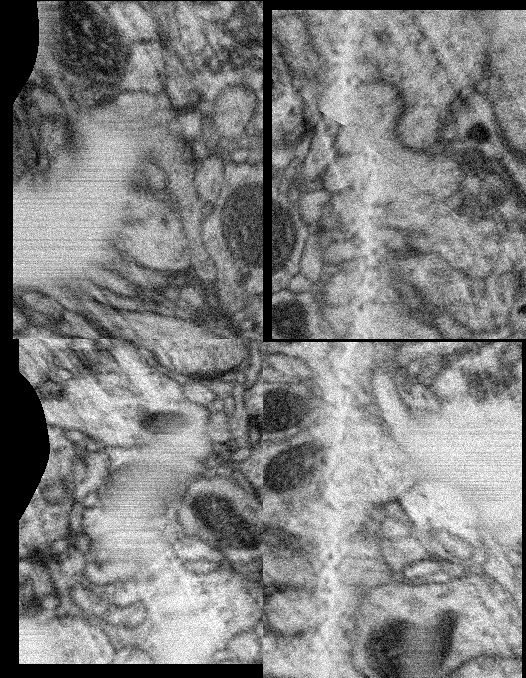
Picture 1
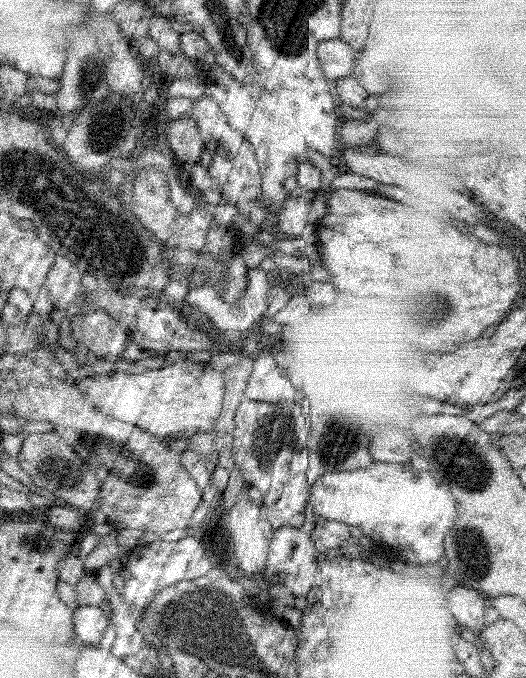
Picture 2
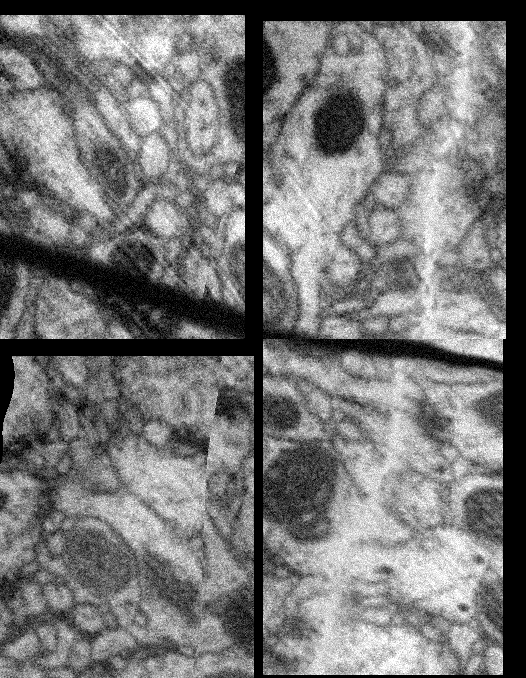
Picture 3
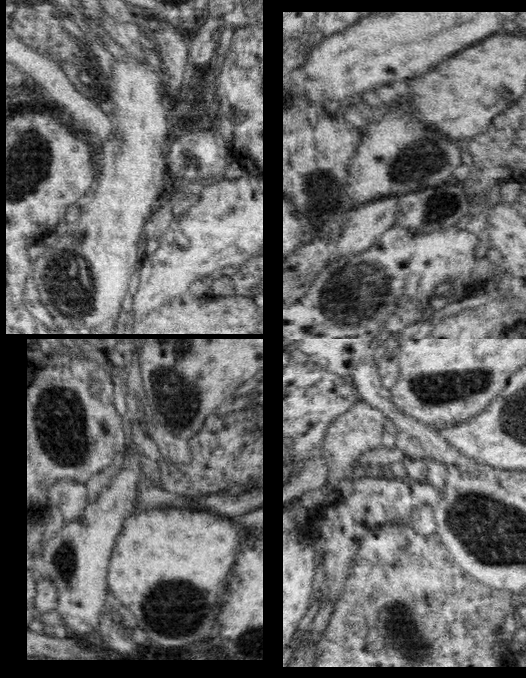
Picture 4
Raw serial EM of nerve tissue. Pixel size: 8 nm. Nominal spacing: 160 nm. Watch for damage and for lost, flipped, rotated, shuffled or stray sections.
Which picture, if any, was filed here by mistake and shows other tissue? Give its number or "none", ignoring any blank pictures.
4

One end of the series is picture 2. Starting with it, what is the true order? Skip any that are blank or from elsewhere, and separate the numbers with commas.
2, 3, 1

